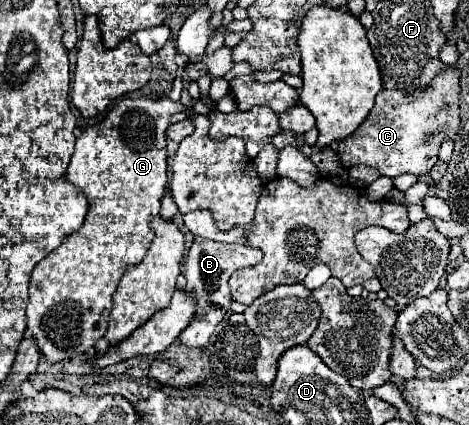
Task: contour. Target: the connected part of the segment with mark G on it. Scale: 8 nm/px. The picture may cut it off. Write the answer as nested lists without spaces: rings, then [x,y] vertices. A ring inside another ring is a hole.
[[[140,97],[140,99],[120,99],[120,101],[106,113],[108,117],[106,117],[104,121],[100,121],[100,123],[94,125],[94,127],[88,127],[88,129],[76,139],[76,149],[74,149],[74,153],[72,153],[72,159],[70,159],[66,177],[68,177],[76,187],[80,187],[80,189],[86,193],[90,207],[88,207],[84,225],[82,225],[76,233],[64,237],[62,245],[60,245],[56,251],[52,251],[48,257],[44,257],[44,259],[34,267],[34,271],[32,271],[32,275],[30,275],[30,299],[28,299],[26,308],[28,331],[32,333],[32,337],[36,339],[42,355],[44,355],[50,363],[58,363],[58,361],[62,361],[62,359],[86,359],[86,351],[88,351],[90,347],[94,347],[94,343],[96,343],[100,337],[104,337],[106,327],[108,327],[108,315],[110,315],[110,311],[112,311],[112,295],[114,295],[114,291],[116,291],[116,287],[118,287],[120,277],[124,275],[124,271],[128,269],[128,265],[138,265],[138,263],[144,259],[144,255],[146,255],[146,251],[148,251],[148,247],[150,247],[150,243],[152,243],[154,231],[152,231],[148,225],[150,225],[150,221],[160,213],[160,199],[162,199],[162,195],[164,195],[166,177],[168,177],[168,169],[166,169],[166,167],[168,167],[168,165],[166,165],[166,129],[168,129],[168,125],[170,125],[170,117],[172,117],[176,111],[182,111],[182,109],[186,109],[182,103],[172,103],[168,97],[162,97],[162,99],[156,99],[156,101],[150,101],[150,99],[146,99],[146,97]]]

